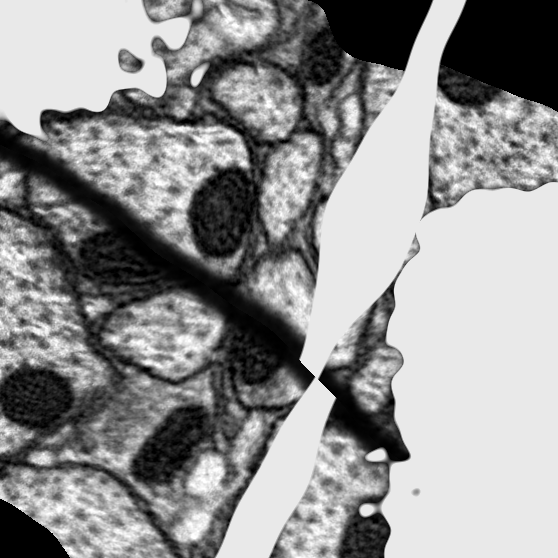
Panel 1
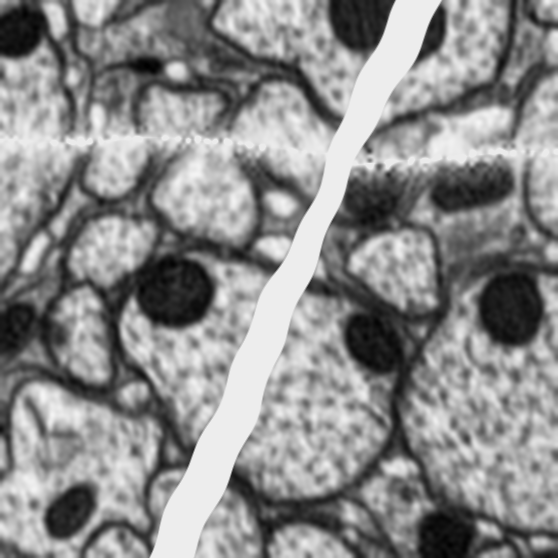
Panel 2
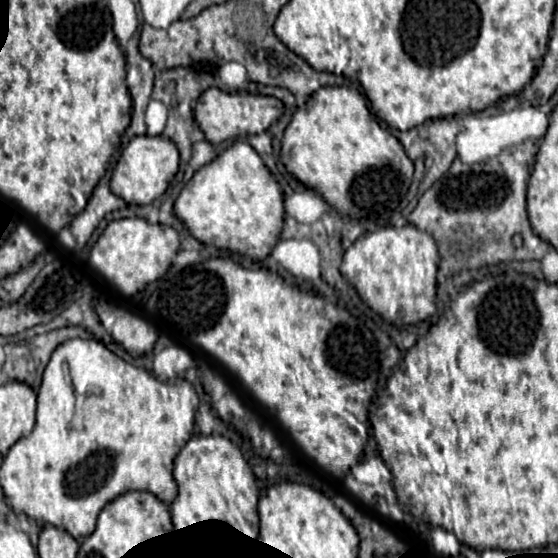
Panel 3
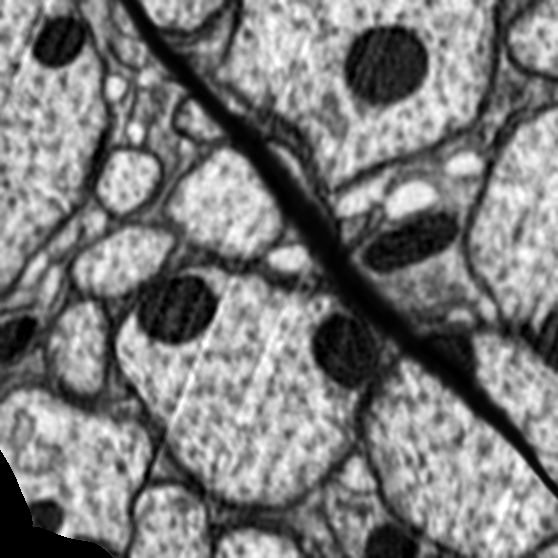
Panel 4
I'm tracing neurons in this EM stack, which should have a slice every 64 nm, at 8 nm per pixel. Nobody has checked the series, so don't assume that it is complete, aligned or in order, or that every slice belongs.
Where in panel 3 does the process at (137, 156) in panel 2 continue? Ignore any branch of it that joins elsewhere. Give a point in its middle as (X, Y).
(147, 167)

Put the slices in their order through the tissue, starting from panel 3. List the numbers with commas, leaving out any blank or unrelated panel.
3, 2, 1, 4

